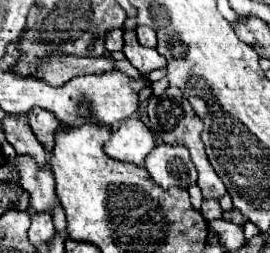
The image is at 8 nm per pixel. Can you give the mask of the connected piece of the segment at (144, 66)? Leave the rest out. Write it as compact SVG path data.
M124 31L124 55L142 75L148 75L154 69L166 67L166 59L162 55L158 55L156 49L138 45L134 31Z

